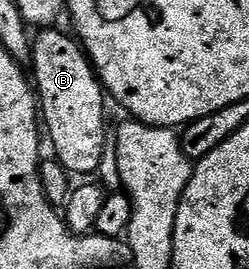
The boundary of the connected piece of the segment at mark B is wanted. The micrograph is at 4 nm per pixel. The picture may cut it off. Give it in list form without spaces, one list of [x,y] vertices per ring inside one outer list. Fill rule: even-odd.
[[[60,28],[41,29],[32,39],[30,74],[34,79],[42,126],[56,153],[53,154],[55,161],[61,162],[72,176],[94,173],[104,162],[106,91],[83,46],[75,37],[67,38]]]

